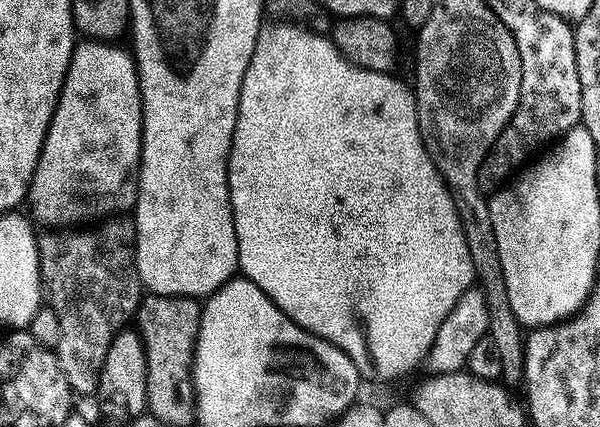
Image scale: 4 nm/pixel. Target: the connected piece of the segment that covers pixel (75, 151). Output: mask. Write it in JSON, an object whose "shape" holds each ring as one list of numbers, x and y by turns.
{"shape":[[90,38,81,42,74,46,61,96,29,183,27,207,33,210,32,218,46,223,49,229,89,225,132,212,137,206,137,174,141,172,137,63,116,42]]}

